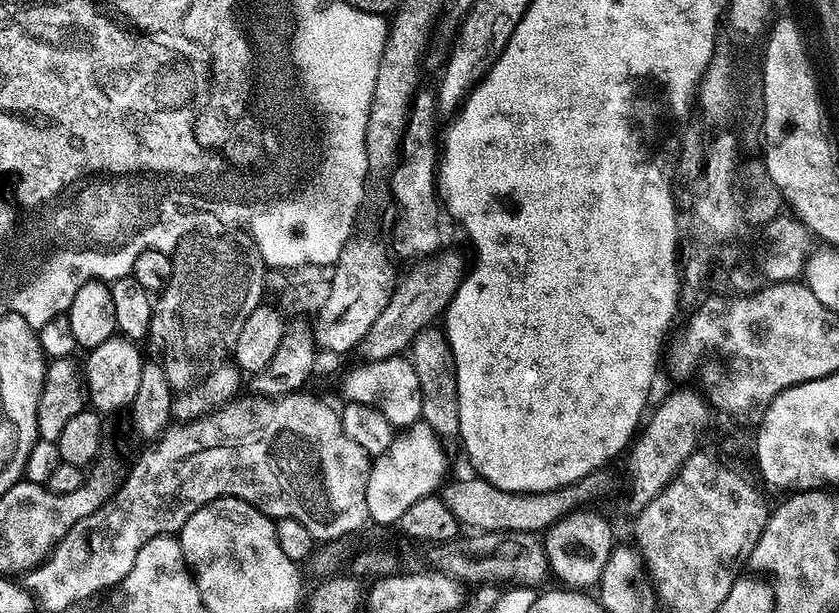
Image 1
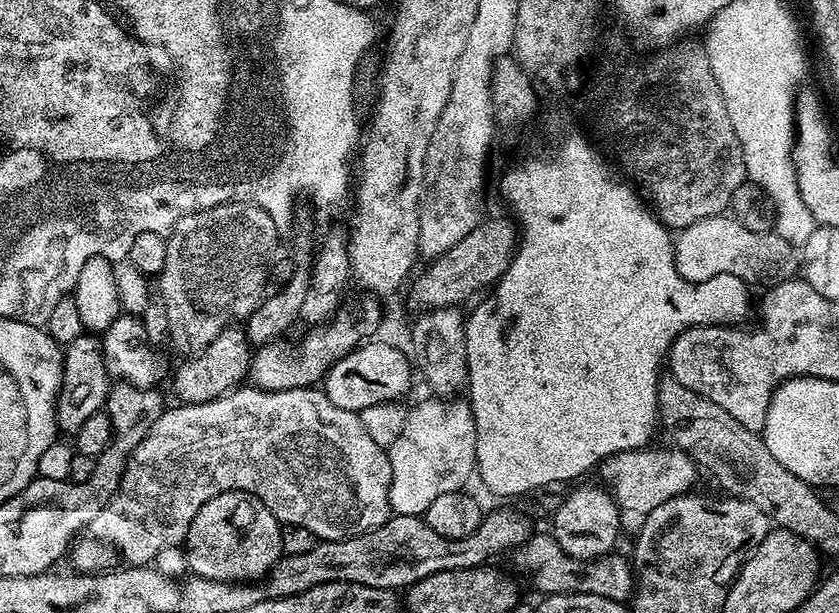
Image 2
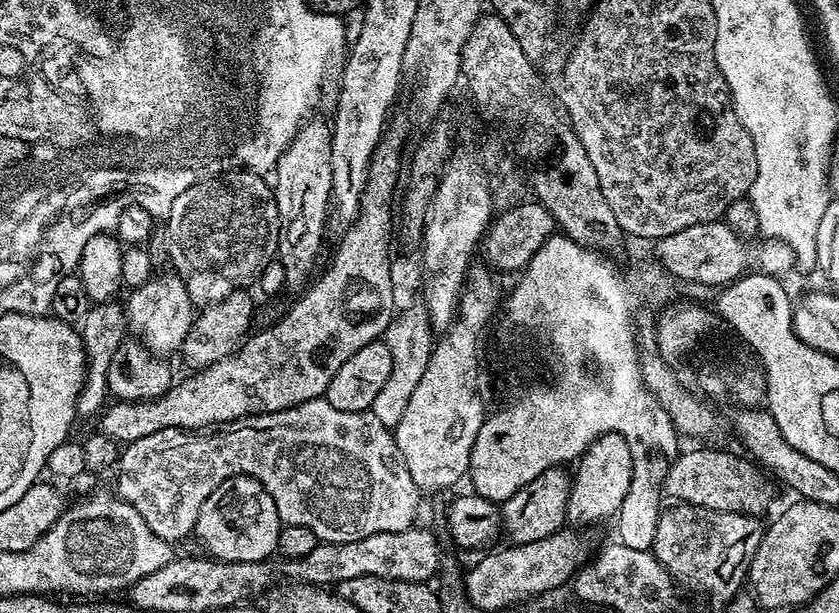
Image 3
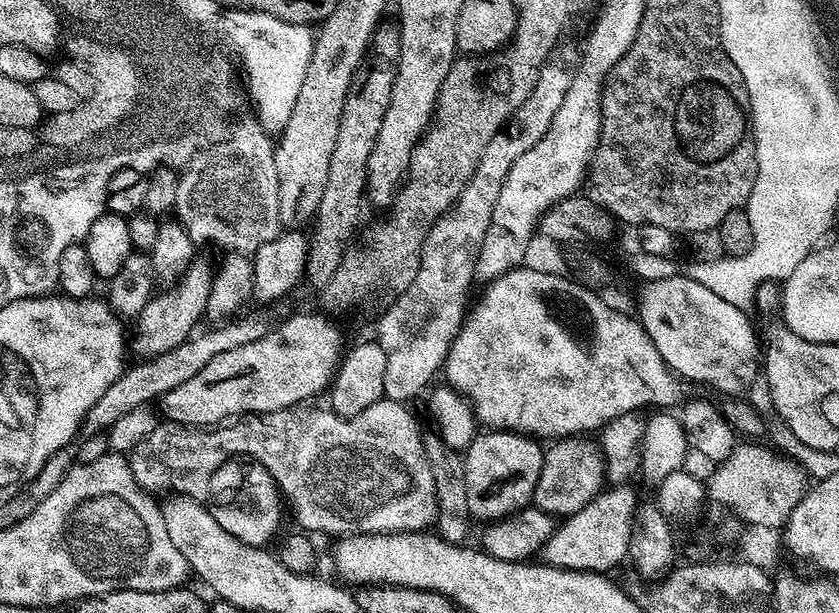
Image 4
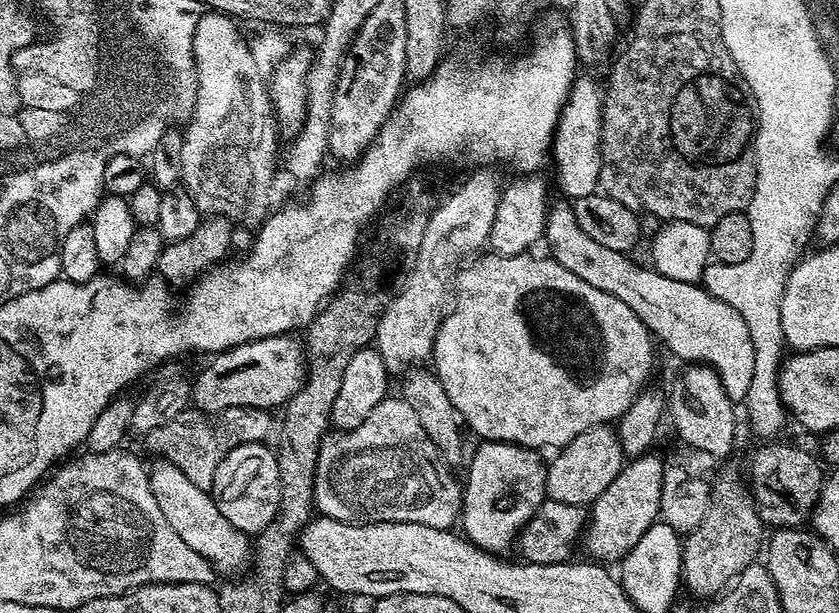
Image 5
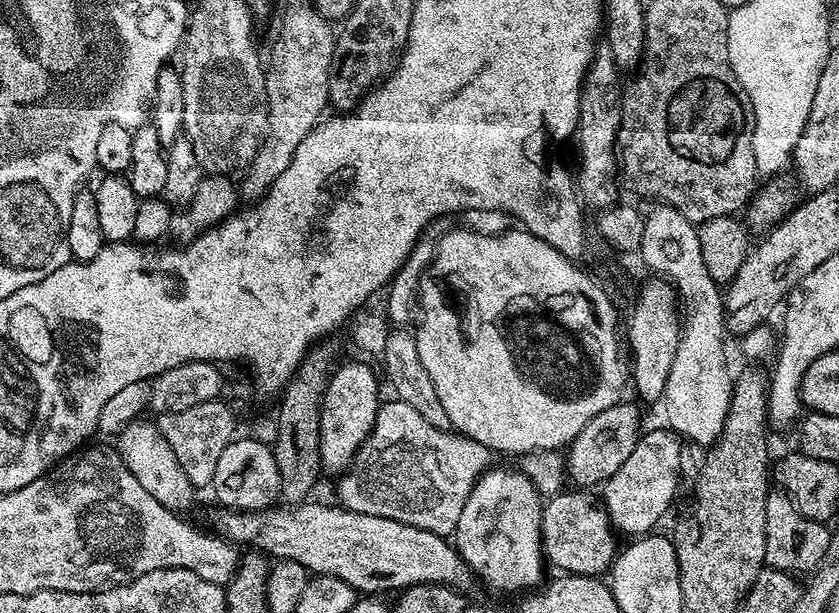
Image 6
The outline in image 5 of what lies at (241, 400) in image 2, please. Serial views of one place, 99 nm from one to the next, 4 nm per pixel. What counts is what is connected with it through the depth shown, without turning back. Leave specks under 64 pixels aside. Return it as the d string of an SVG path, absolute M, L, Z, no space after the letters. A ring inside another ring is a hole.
M386 398L376 406L372 413L357 428L351 430L336 430L324 437L317 454L315 501L314 508L321 516L329 516L335 520L349 522L357 519L356 512L348 508L348 504L336 493L336 479L339 478L340 463L347 458L348 476L352 479L352 496L356 504L365 512L369 521L375 522L406 522L421 524L431 528L453 527L452 523L462 516L462 488L456 485L452 478L441 481L436 476L436 462L439 463L441 452L427 436L426 430L419 425L418 416L403 398ZM229 408L226 414L215 418L200 418L193 424L180 424L179 419L169 420L167 424L160 424L152 432L147 433L148 448L157 452L157 457L163 458L167 463L178 466L194 486L205 490L211 489L214 482L214 470L218 470L218 462L230 454L232 448L240 444L259 444L267 441L268 435L273 435L274 424L267 411L250 408Z

